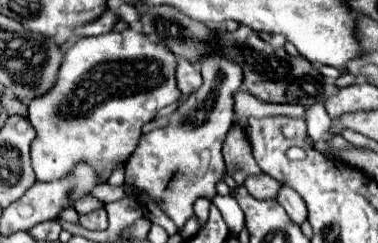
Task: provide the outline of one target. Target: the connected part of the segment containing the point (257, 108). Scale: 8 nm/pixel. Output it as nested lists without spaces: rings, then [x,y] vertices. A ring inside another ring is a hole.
[[[240,89],[236,95],[236,119],[246,121],[246,117],[264,117],[264,115],[282,115],[282,109],[288,109],[288,105],[282,103],[270,103],[260,101],[258,97],[248,95],[248,91]]]

